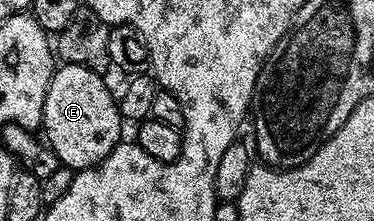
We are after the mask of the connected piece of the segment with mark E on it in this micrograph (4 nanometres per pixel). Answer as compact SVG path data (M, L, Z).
M62 64L55 67L44 98L40 128L46 131L45 143L57 154L59 165L81 170L101 164L123 139L124 121L118 111L118 101L102 79L99 73L84 66Z

